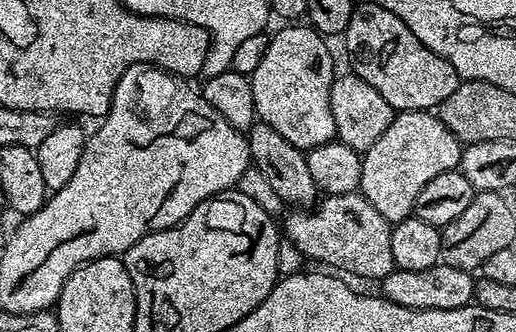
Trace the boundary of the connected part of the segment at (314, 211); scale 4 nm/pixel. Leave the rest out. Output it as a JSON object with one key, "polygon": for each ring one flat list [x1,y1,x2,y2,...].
{"polygon":[[358,191,344,195,329,195,320,198,310,209,291,211,287,223,291,226,293,245,304,260,316,259,316,264,327,262,336,272,348,271,358,276,375,278,378,281,396,270,393,261,392,224,387,222,373,205]]}

